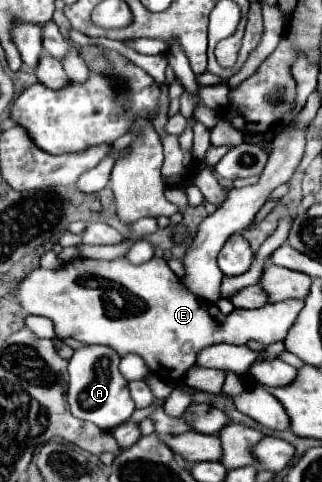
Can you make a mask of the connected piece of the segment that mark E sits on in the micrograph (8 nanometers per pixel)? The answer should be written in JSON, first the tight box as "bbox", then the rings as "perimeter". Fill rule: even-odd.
{"bbox":[16,256,304,374],"perimeter":[[[122,256],[116,260],[74,258],[58,270],[48,270],[40,266],[18,282],[16,298],[28,314],[50,318],[54,322],[54,330],[58,338],[74,338],[84,344],[108,344],[116,348],[120,356],[128,352],[142,356],[152,370],[156,366],[164,366],[170,370],[176,368],[180,374],[186,374],[192,368],[200,348],[216,344],[220,340],[230,340],[230,344],[248,344],[250,340],[254,340],[264,346],[284,340],[288,328],[294,324],[298,312],[304,308],[304,300],[284,300],[284,302],[266,304],[264,308],[256,308],[256,310],[236,308],[234,312],[224,316],[216,308],[216,304],[204,302],[194,294],[190,294],[180,284],[178,276],[168,268],[166,260],[156,256],[144,264],[132,264]]]}

